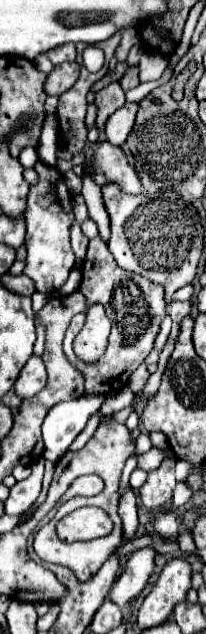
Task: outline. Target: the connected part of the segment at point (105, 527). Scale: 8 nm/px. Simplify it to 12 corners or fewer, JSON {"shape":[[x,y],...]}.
{"shape":[[99,507],[65,515],[57,535],[65,543],[109,535],[109,515]]}

